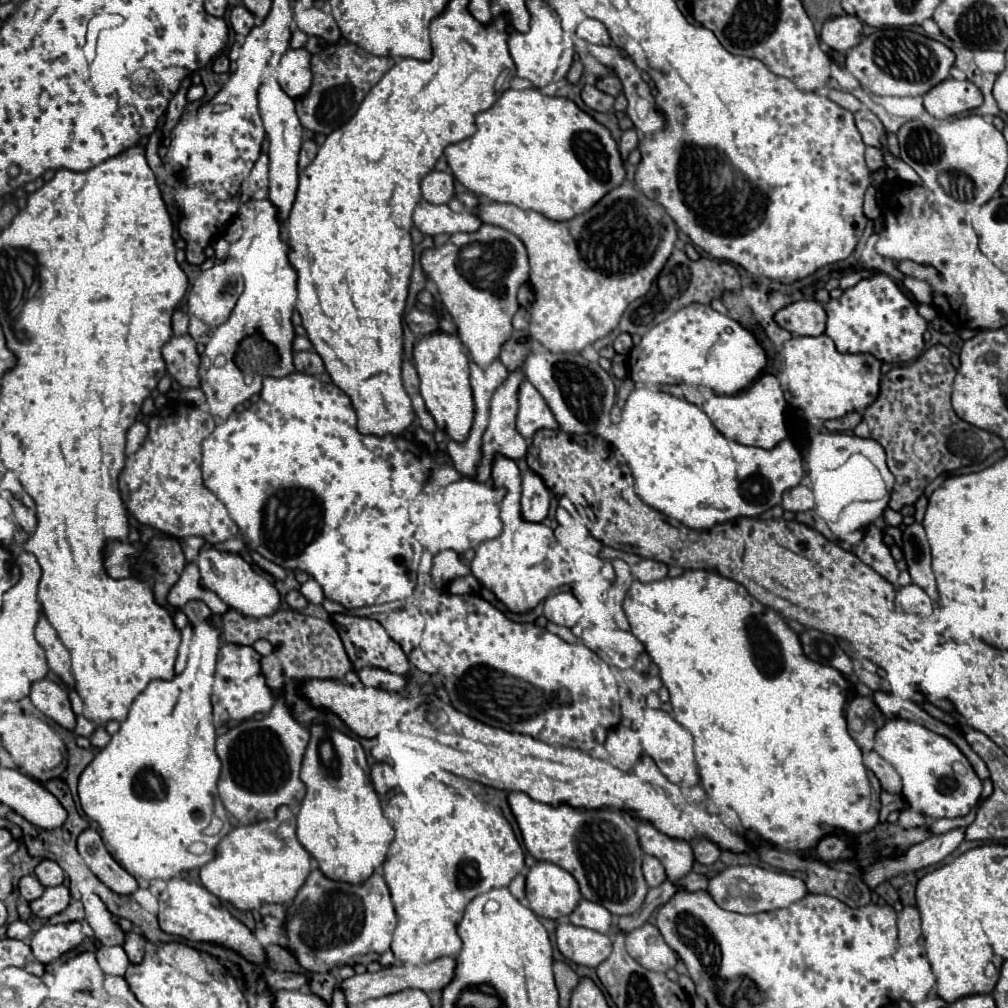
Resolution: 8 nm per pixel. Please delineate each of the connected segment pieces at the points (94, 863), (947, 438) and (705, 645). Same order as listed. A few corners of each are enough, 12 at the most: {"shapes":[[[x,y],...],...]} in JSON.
{"shapes":[[[96,829],[78,853],[114,893],[132,895],[136,879],[114,861]],[[944,345],[882,377],[856,437],[886,451],[888,507],[980,463],[1000,437],[958,419]],[[718,571],[624,613],[734,829],[878,823],[850,683]]]}

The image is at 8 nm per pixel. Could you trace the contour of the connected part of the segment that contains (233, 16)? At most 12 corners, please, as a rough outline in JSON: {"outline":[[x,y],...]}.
{"outline":[[232,7],[230,23],[240,35],[254,27],[254,15],[242,7]]}

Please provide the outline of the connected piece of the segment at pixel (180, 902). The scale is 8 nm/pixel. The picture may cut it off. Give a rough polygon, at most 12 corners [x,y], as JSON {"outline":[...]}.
{"outline":[[172,877],[162,931],[220,943],[252,963],[264,947],[206,887]]}

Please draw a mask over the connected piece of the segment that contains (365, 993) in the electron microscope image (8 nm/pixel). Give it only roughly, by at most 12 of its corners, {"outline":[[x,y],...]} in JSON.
{"outline":[[454,957],[392,965],[340,981],[350,1005],[410,987],[436,991],[454,975]]}

